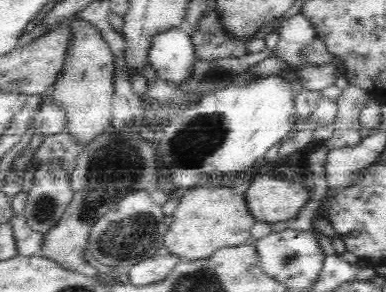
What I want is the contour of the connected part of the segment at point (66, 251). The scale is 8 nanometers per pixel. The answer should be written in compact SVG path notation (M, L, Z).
M138 118L127 121L121 131L112 127L106 128L79 152L75 159L77 164L71 174L72 201L62 214L61 220L47 231L40 255L53 258L68 269L79 270L87 275L99 275L98 270L82 256L87 249L91 226L130 192L153 189L161 172L156 146L138 137L138 133L144 129L138 121Z

